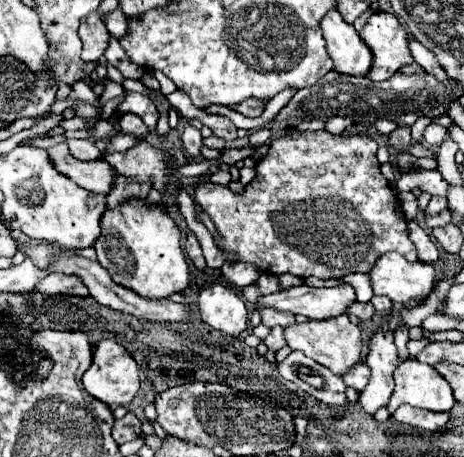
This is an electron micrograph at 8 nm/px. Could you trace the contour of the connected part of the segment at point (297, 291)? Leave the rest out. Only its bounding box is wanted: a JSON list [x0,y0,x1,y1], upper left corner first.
[258,284,356,320]

